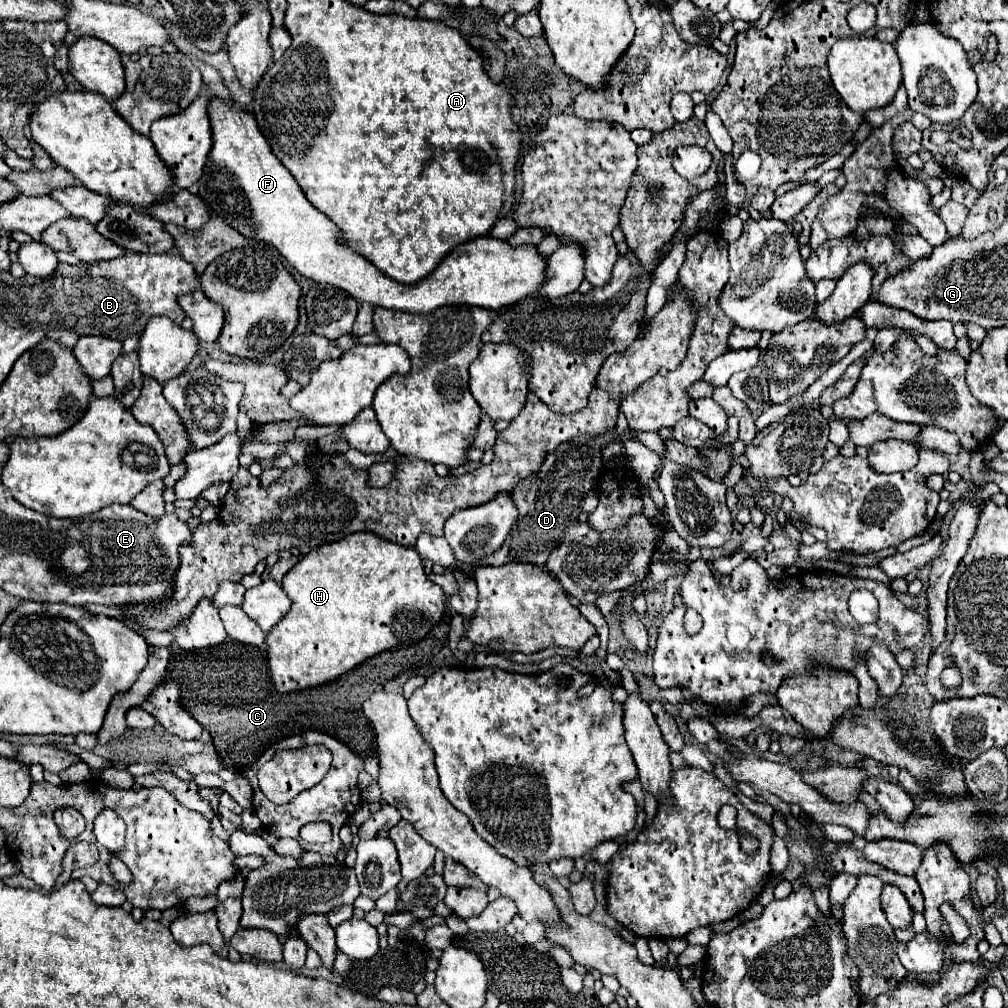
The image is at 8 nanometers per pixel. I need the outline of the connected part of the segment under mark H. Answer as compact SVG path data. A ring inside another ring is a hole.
M352 533L336 543L328 543L328 545L320 545L320 549L314 549L312 553L304 555L290 571L288 575L282 579L282 589L286 591L286 595L292 599L292 607L288 611L288 615L266 635L266 653L268 653L268 665L270 665L270 677L272 677L272 683L276 687L276 691L280 693L292 693L292 691L302 691L302 689L308 689L308 687L318 687L322 683L328 683L344 675L344 667L348 667L350 659L352 659L352 667L366 661L368 657L374 657L386 649L392 649L392 647L404 647L404 645L410 645L410 643L416 643L420 641L444 615L444 609L446 609L446 595L444 591L434 585L428 575L424 573L424 565L422 565L422 559L420 555L416 553L414 547L400 547L392 541L384 541L382 537L376 537L374 533Z

